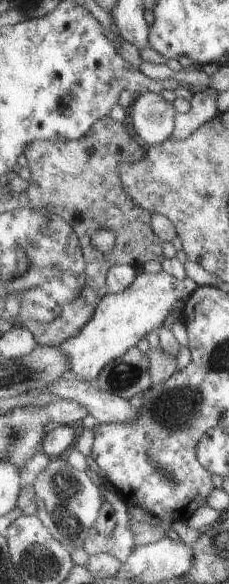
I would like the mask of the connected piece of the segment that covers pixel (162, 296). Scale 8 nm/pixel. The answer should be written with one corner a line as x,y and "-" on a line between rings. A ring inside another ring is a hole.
161,271
143,272
124,292
109,293
101,301
91,323
88,323
77,337
72,337
60,345
63,353
69,355
67,359
71,361
72,370
86,381
98,379
108,363
137,347
141,339
145,339
149,333
160,331
173,313
177,301
191,299
199,288
199,283
192,278
180,279

